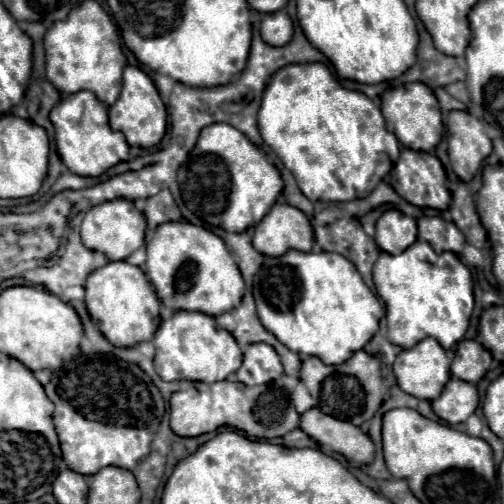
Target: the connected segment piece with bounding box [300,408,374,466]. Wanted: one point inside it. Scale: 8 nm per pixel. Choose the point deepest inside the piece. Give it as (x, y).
(346, 439)

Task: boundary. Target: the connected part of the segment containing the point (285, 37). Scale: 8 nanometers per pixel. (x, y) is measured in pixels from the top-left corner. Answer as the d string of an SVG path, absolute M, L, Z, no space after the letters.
M284 10L266 14L260 24L260 34L270 46L286 46L292 40L292 20Z

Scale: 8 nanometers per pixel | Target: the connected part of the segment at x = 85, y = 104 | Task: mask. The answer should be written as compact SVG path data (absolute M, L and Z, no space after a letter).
M76 92L64 96L50 112L50 120L56 130L56 148L62 162L70 172L78 176L100 176L108 168L128 158L128 142L120 132L112 132L108 126L108 106L104 106L92 92Z

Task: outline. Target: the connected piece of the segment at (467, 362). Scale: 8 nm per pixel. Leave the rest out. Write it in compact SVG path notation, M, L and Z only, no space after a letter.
M462 340L455 350L455 358L450 370L452 376L476 384L489 370L495 369L498 365L499 362L476 340Z

